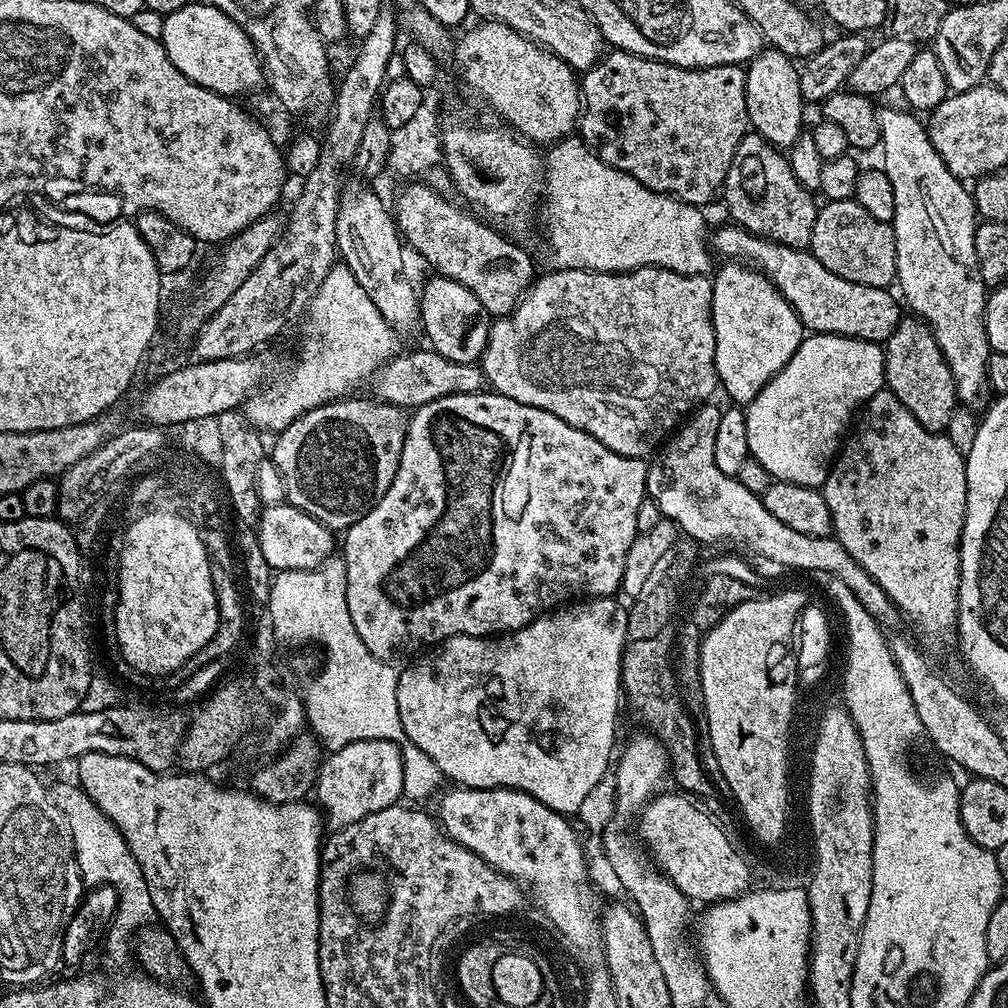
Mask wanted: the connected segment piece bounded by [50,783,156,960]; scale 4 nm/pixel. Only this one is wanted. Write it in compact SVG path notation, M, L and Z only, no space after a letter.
M60 784L56 789L51 789L50 796L56 805L56 811L68 823L68 832L72 835L70 839L70 851L76 858L76 869L80 871L81 881L88 886L108 885L114 889L117 896L116 913L113 915L112 921L106 928L106 940L108 936L108 952L114 959L120 960L124 955L129 955L130 939L133 934L143 926L149 923L156 916L154 906L150 902L150 890L146 886L146 878L142 878L142 870L138 866L138 862L134 858L134 854L130 854L130 850L126 846L124 837L120 831L103 816L98 810L98 806L84 793L84 789L72 784Z

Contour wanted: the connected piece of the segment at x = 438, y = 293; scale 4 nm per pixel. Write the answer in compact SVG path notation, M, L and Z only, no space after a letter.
M439 274L431 277L419 289L420 322L428 335L431 351L442 354L442 358L450 358L450 362L466 362L475 364L483 357L488 341L490 317L482 302L462 286L462 282L454 282Z

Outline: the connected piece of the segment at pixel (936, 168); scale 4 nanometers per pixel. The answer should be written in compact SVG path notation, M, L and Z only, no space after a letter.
M888 108L878 116L878 152L884 155L882 171L890 180L890 190L894 196L894 218L891 226L896 239L895 283L900 284L899 295L902 300L904 295L903 303L908 303L916 311L913 313L923 320L934 334L946 358L946 366L950 366L950 374L956 383L957 401L971 410L984 410L990 403L990 389L986 378L986 362L990 349L984 325L986 285L980 279L974 250L974 234L978 227L976 205L972 203L972 194L965 181L950 174L948 167L934 150L925 125L921 121L919 124L916 121L919 119L911 111L903 111Z

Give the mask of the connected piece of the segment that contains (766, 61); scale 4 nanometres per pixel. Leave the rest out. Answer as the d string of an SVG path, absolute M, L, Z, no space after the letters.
M765 47L748 61L744 74L746 110L751 131L758 133L772 147L779 150L791 148L805 127L803 112L806 103L799 92L797 65L777 48Z

